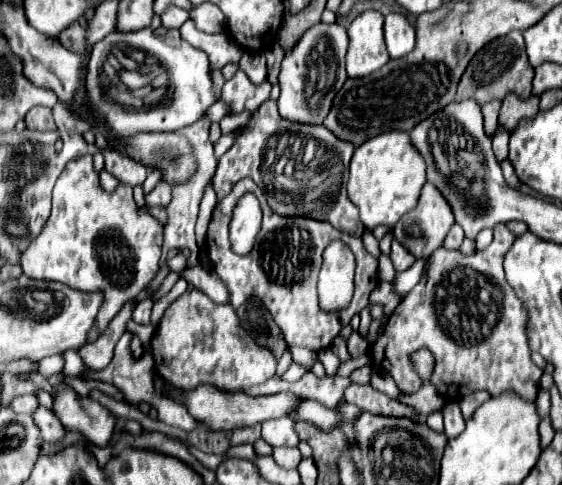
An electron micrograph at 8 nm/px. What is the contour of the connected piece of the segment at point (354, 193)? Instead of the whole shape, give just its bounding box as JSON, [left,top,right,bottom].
[348,131,426,229]

